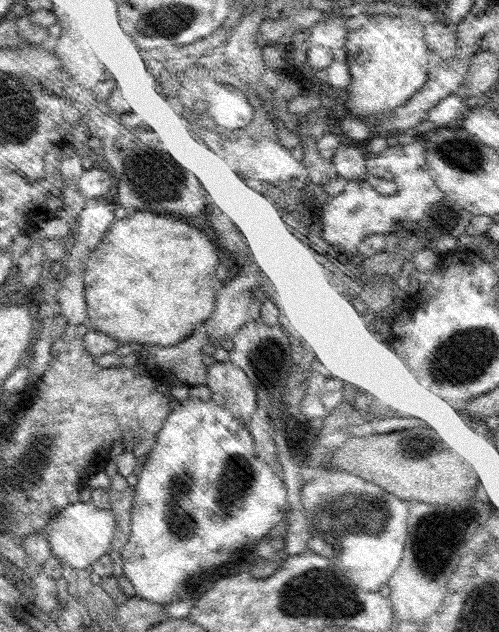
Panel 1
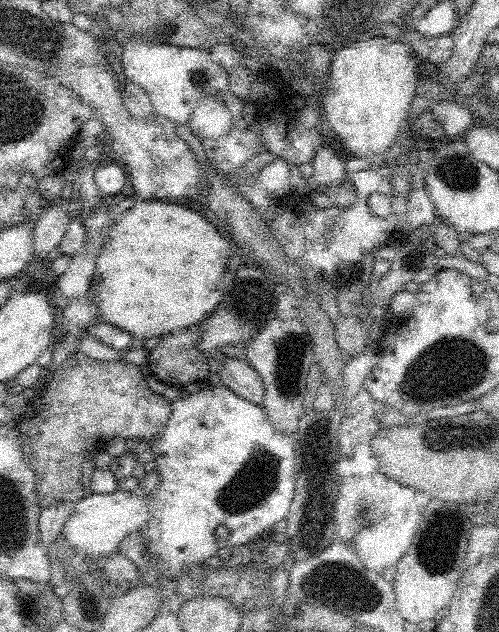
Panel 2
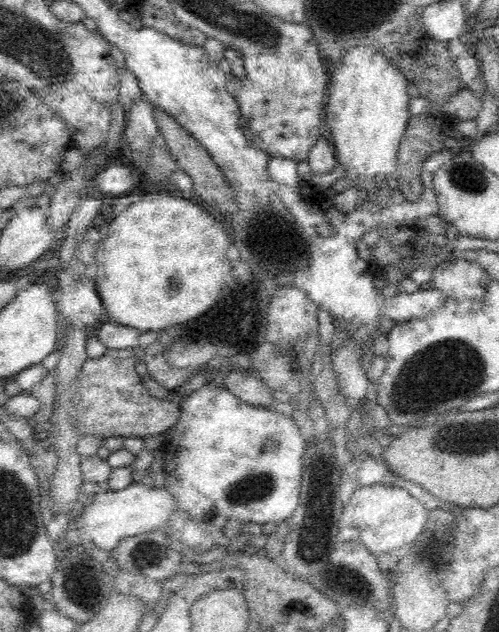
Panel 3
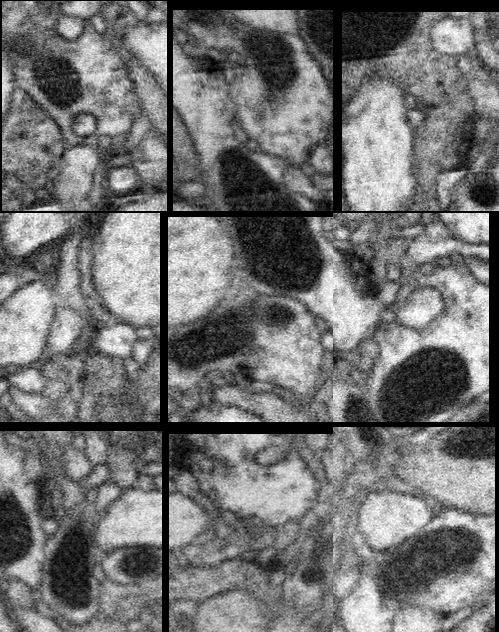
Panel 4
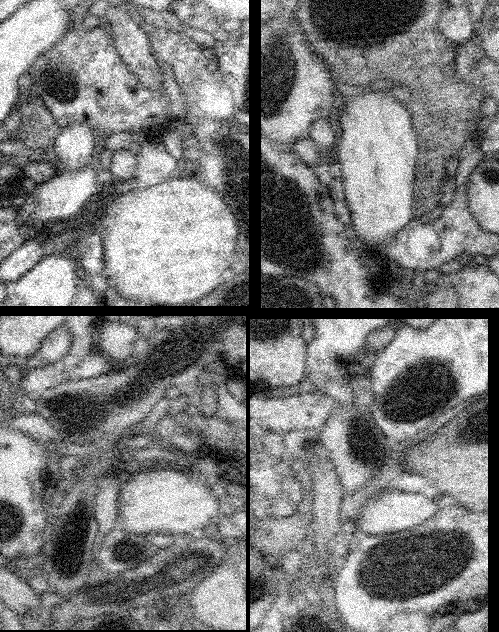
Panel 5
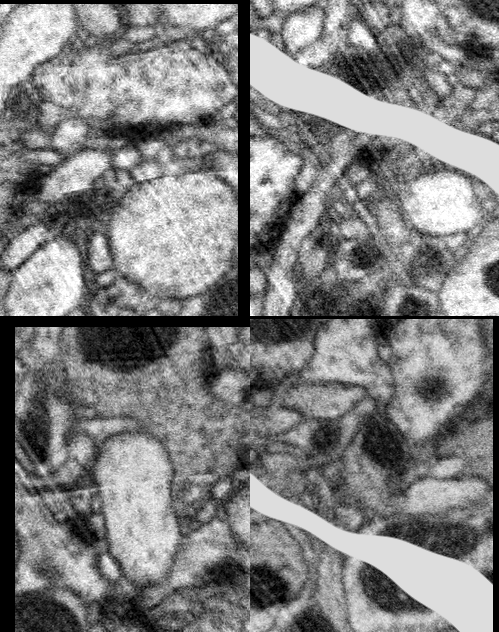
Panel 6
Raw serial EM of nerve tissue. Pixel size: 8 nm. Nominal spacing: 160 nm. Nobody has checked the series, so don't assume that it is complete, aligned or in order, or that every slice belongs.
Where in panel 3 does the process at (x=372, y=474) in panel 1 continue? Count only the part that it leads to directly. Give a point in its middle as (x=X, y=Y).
(x=472, y=459)

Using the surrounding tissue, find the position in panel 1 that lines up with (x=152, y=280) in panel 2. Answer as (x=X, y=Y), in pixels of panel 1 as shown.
(x=147, y=284)

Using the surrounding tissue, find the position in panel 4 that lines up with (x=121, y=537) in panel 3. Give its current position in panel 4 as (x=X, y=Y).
(x=117, y=546)

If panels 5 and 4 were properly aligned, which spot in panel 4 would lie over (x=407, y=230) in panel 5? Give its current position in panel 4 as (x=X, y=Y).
(x=385, y=241)

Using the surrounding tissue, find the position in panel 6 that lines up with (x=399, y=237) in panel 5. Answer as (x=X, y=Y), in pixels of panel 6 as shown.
(x=162, y=555)

